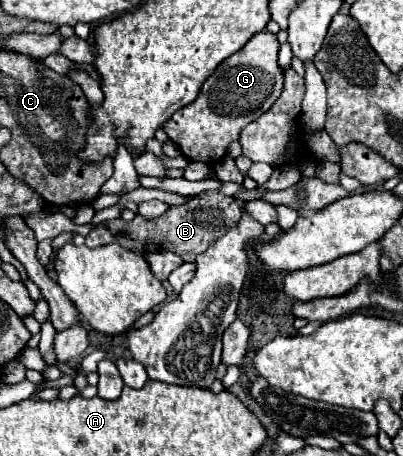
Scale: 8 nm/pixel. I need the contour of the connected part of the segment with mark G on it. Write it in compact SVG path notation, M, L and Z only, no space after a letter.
M262 30L248 44L226 58L214 74L204 82L198 98L178 110L166 124L164 132L180 152L192 162L204 162L208 166L224 158L230 142L238 140L240 128L254 122L258 116L268 112L280 98L284 86L284 72L278 64L278 40L274 34Z

